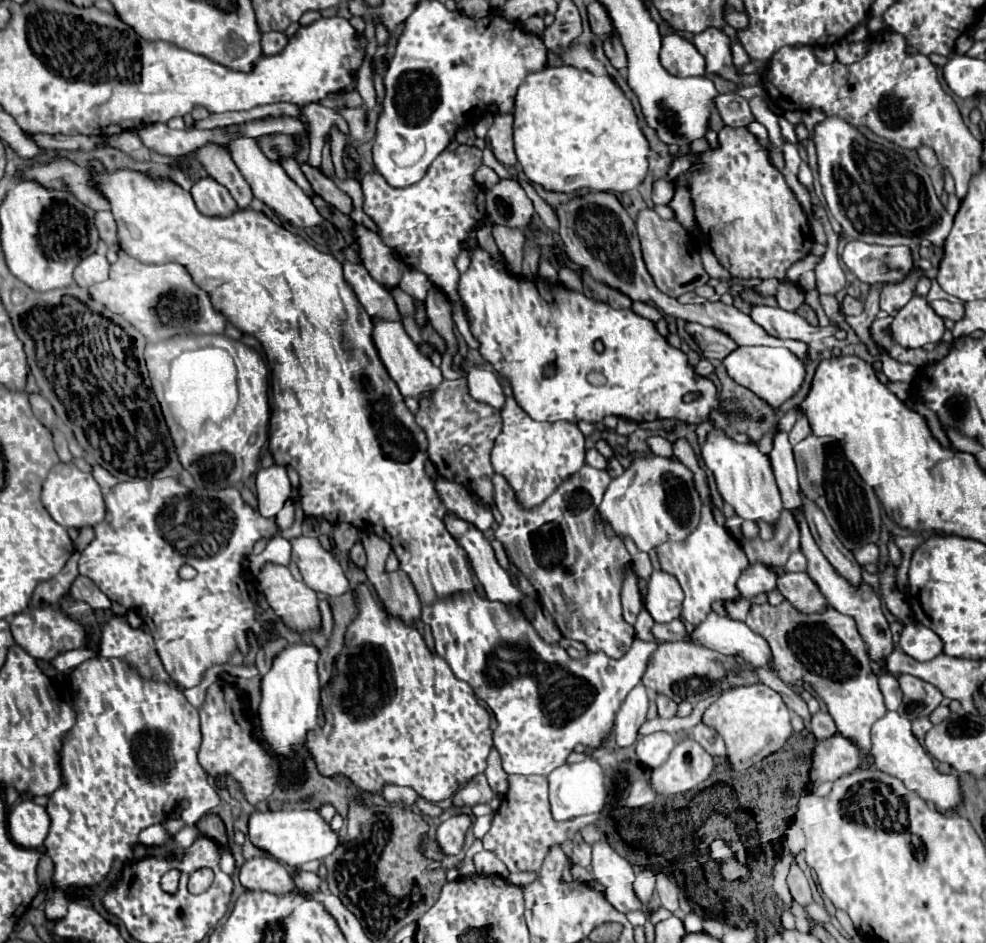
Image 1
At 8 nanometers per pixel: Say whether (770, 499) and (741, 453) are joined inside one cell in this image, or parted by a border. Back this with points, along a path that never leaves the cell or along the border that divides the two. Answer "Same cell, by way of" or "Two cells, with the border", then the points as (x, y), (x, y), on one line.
Same cell, by way of (762, 488), (752, 458)

